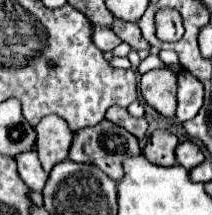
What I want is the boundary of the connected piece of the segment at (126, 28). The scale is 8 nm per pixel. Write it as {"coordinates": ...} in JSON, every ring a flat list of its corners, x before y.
{"coordinates":[[115,20,115,22,113,22,113,32,115,32,123,42,127,42,133,50,151,48,151,46,149,46,149,42,141,36,141,30,137,28,137,24,123,22,123,20]]}

